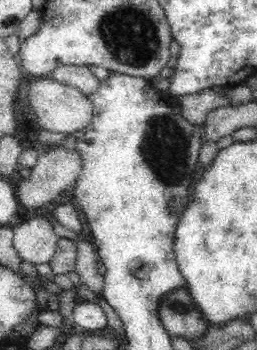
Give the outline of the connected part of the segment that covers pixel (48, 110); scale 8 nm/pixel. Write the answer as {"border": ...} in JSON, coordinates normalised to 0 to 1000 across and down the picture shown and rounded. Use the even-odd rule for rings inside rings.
{"border":[[[163,220],[121,240],[113,289],[144,323],[156,363],[198,380],[276,389],[280,380],[331,371],[358,346],[362,297],[342,286],[342,274],[300,251],[230,237],[198,220]]]}

